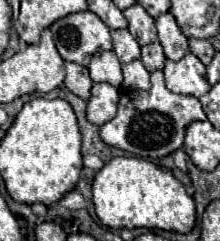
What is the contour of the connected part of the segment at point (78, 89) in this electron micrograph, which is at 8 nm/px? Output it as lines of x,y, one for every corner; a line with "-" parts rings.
65,62
65,70
67,70
65,88
69,88
75,96
79,96
83,100
89,100
89,92
93,86
93,80
89,78
89,70
85,66
79,66
73,62

